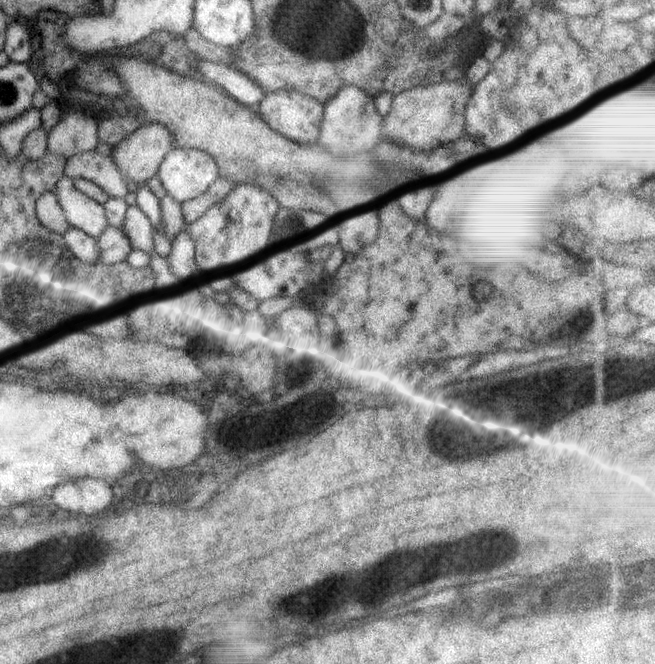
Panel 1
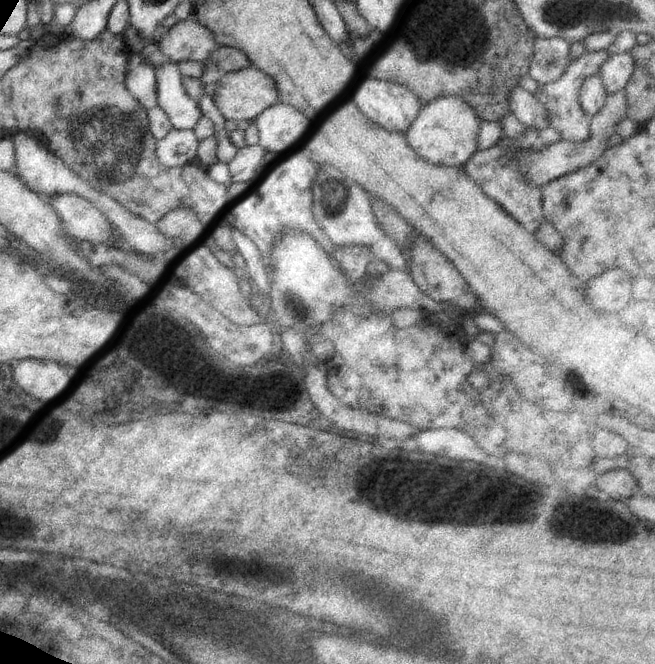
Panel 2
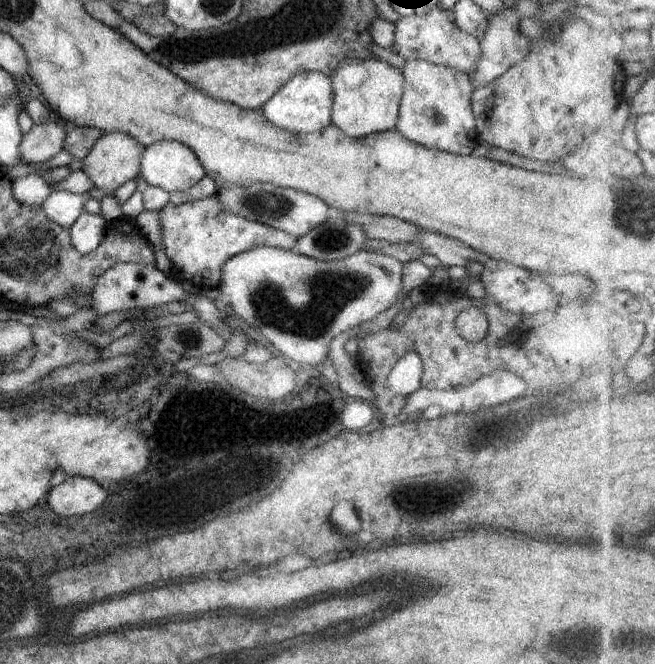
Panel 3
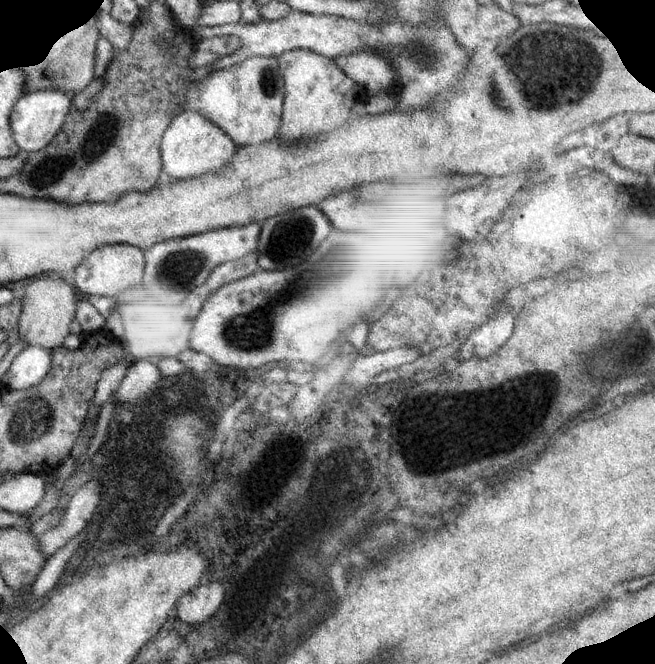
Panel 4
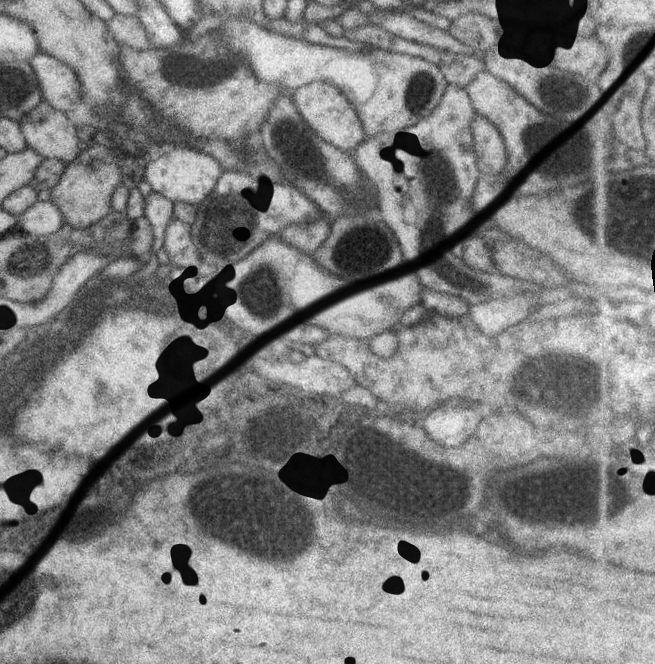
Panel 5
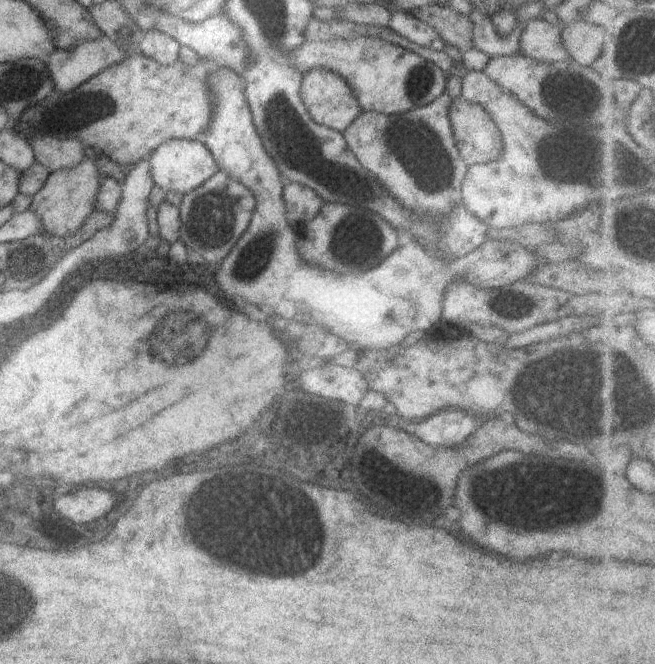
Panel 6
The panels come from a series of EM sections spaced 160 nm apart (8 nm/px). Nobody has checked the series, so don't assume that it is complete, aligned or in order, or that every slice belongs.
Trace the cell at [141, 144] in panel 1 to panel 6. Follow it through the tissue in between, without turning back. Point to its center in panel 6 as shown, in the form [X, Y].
[64, 202]

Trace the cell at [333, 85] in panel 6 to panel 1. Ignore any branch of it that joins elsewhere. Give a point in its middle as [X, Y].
[296, 117]

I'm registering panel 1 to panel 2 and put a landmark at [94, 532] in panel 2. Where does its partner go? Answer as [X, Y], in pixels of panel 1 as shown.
[226, 615]

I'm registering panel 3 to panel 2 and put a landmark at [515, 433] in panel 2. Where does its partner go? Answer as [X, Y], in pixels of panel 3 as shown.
[546, 339]

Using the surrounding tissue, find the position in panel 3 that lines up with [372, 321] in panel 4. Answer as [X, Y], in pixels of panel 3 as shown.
[372, 345]

